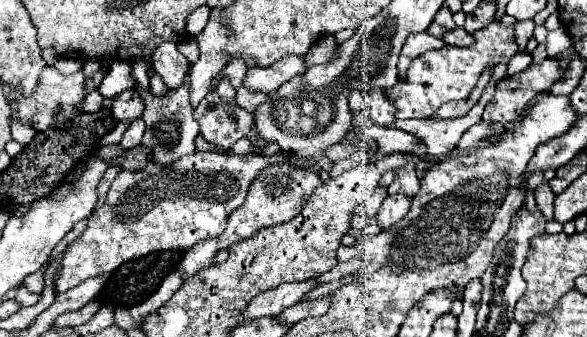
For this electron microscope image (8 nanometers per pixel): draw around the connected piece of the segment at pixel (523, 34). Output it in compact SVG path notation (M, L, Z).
M518 21L516 25L516 43L518 43L518 49L524 51L526 49L526 43L528 39L532 37L532 31L534 31L534 21Z

